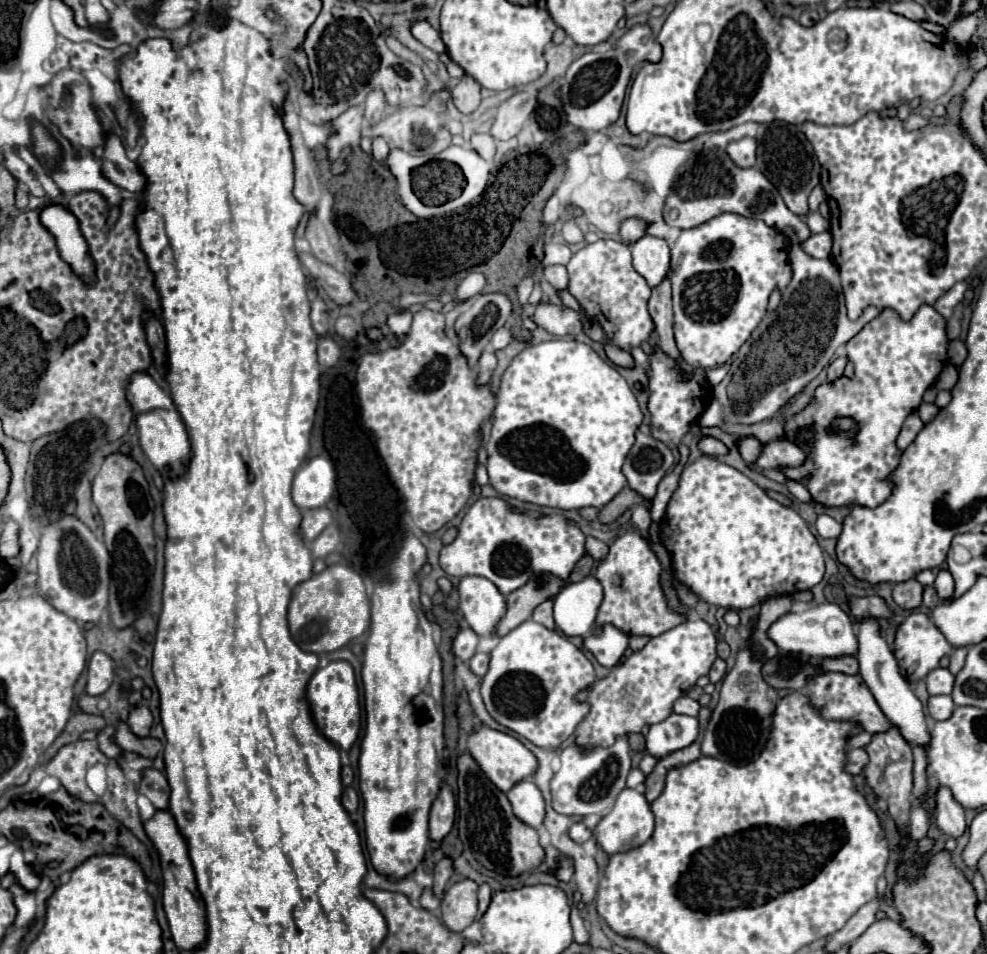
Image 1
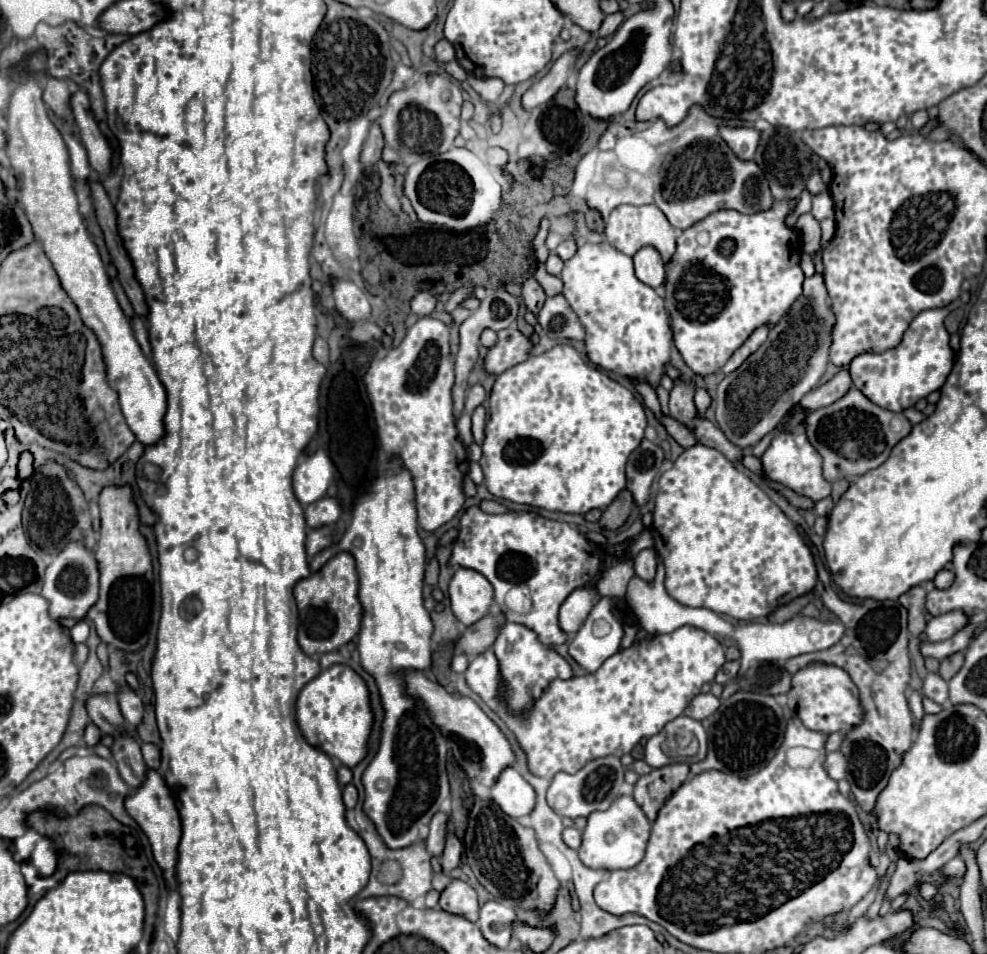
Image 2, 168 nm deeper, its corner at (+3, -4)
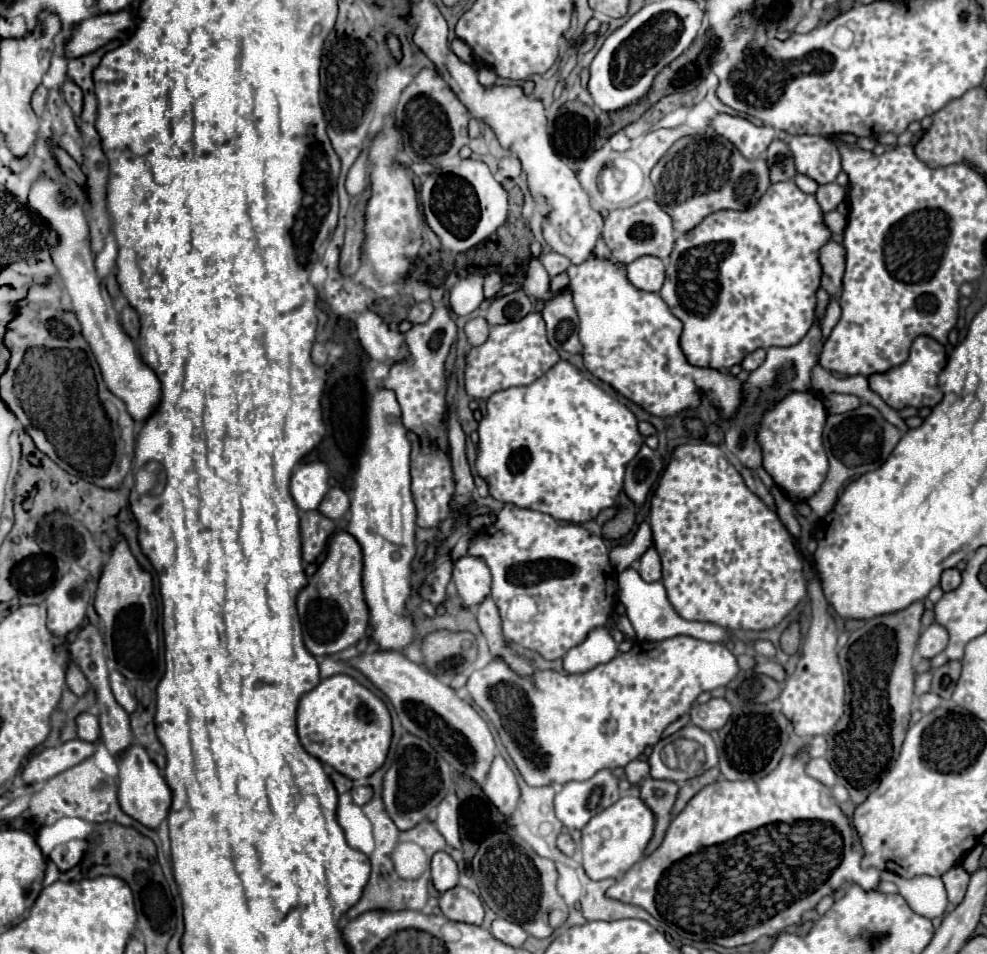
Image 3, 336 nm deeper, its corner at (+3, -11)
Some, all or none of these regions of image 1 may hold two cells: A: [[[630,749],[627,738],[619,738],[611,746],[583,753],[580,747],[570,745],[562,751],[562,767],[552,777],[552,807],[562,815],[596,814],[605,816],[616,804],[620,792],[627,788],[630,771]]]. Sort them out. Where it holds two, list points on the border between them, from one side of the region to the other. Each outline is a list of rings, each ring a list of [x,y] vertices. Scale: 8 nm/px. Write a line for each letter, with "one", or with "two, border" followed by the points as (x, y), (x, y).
A: one

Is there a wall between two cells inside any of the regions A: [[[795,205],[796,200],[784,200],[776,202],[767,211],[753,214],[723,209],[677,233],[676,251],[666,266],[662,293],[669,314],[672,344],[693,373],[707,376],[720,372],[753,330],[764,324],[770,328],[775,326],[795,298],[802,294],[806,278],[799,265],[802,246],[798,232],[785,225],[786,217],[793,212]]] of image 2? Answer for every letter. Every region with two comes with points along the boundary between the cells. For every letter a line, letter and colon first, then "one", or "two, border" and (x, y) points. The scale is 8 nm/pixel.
A: one

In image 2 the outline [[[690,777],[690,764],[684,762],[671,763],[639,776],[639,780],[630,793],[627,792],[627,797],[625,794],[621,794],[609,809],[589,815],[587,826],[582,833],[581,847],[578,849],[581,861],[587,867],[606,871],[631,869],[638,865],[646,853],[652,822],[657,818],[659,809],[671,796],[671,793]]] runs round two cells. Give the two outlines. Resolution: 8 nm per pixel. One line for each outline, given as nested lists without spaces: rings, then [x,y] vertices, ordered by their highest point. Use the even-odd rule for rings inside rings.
[[[684,762],[671,763],[639,776],[639,780],[630,793],[647,819],[654,822],[664,801],[690,777],[690,764]]]
[[[627,792],[627,797],[621,794],[609,809],[591,813],[586,824],[578,856],[587,867],[606,871],[624,870],[631,869],[642,861],[651,834],[652,821],[647,819],[631,793]]]

